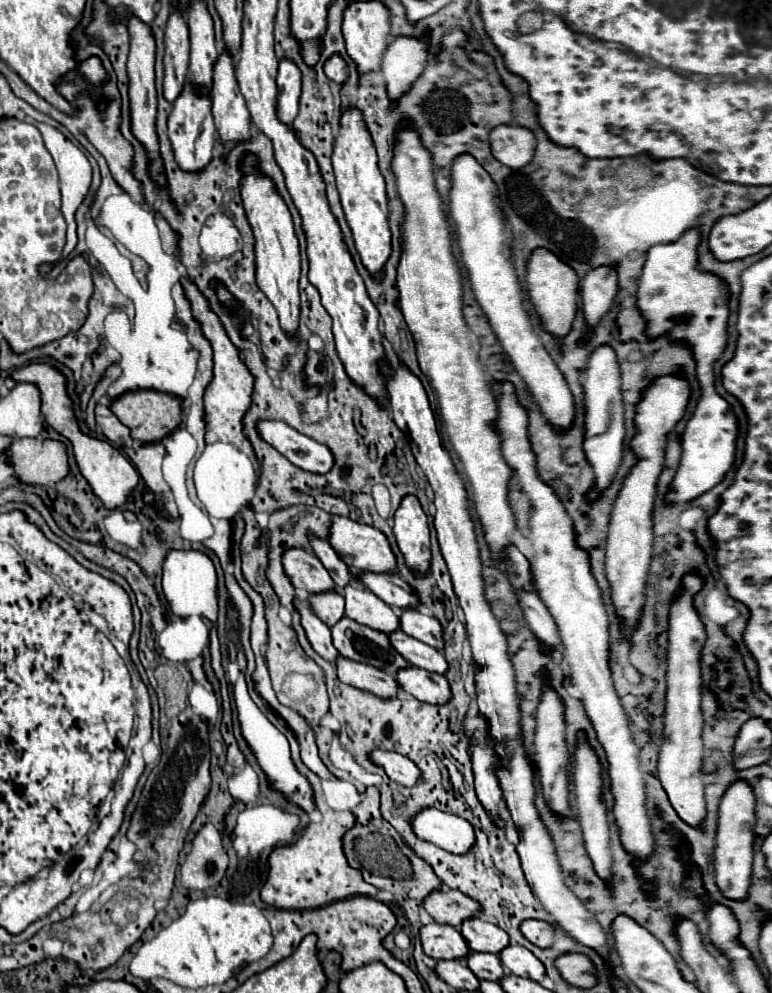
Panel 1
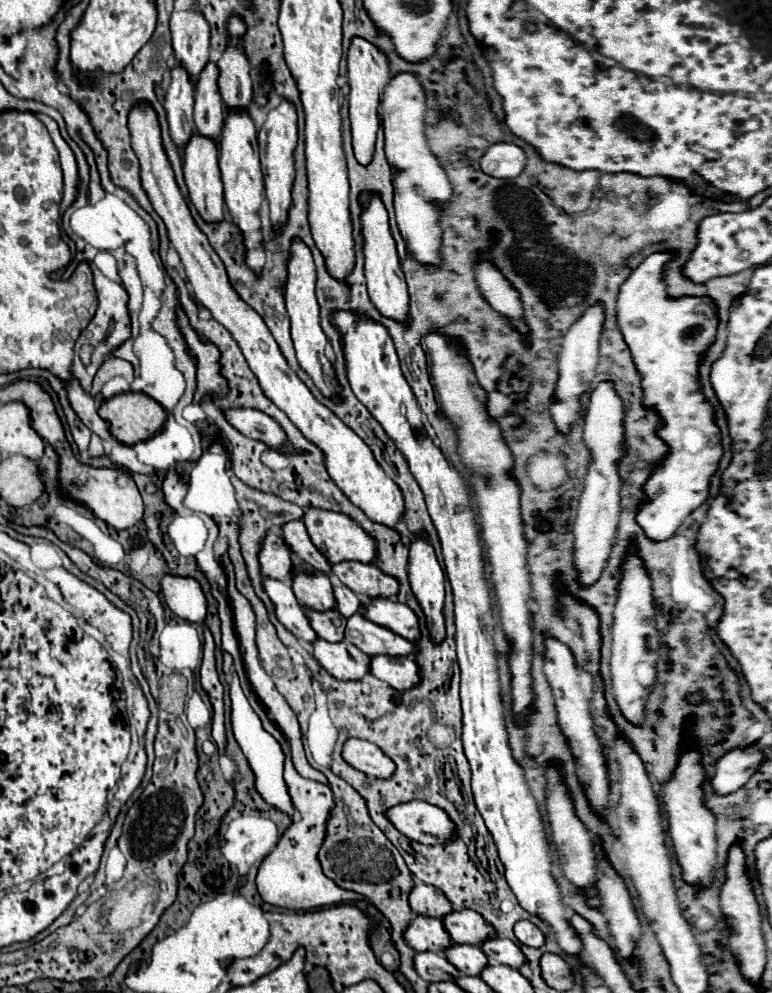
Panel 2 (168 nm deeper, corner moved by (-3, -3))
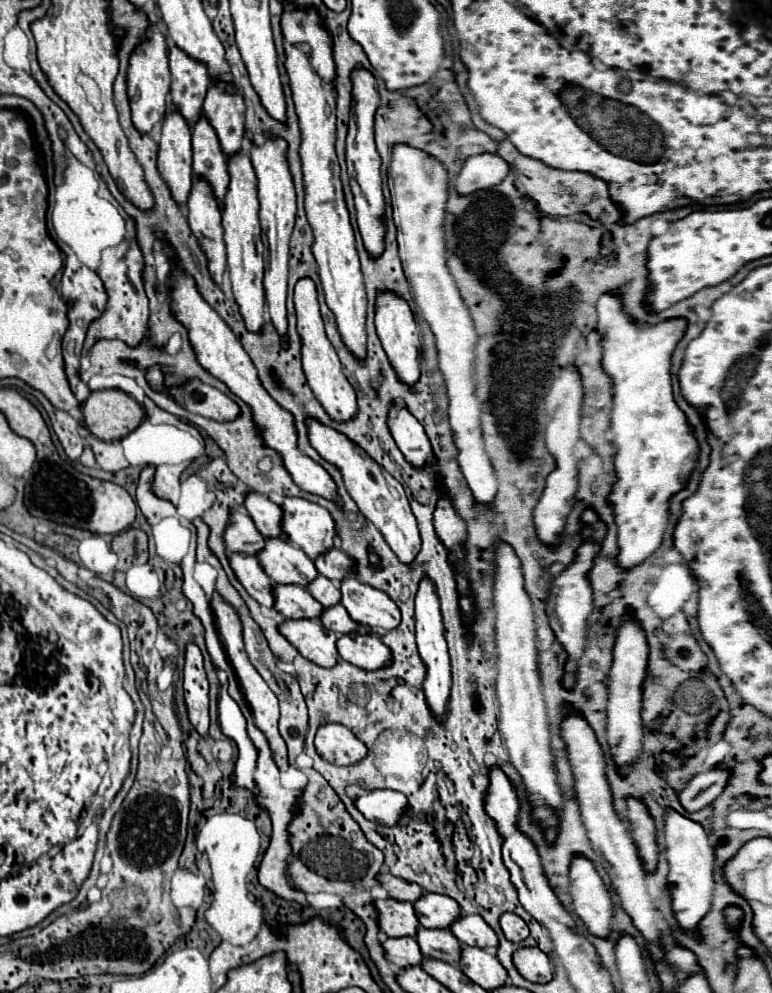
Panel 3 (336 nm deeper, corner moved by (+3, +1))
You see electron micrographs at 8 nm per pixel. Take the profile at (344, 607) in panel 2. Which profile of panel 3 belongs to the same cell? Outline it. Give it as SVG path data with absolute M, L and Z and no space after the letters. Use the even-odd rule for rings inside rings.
M317 576L317 580L311 580L307 586L305 586L305 590L317 600L317 602L321 602L323 606L333 606L333 604L339 604L339 600L341 600L341 592L339 592L339 588L329 580L329 578L325 578L325 576Z

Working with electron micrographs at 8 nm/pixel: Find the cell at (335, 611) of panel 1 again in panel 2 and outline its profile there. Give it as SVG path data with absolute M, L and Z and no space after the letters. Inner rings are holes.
M295 564L293 570L293 592L297 600L307 606L315 608L315 612L335 610L335 594L331 592L331 582L327 574L311 572L305 564Z

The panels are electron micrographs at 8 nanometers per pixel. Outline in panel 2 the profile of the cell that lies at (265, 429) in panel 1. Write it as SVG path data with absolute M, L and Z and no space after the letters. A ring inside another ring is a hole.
M241 408L241 410L229 410L227 412L227 420L245 436L259 440L263 444L267 444L269 448L285 448L287 444L287 436L283 432L283 428L271 420L271 416L259 412L259 410L249 410L249 408Z

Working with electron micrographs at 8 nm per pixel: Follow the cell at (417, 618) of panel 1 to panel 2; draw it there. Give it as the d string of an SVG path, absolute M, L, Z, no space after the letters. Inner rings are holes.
M375 598L369 604L365 604L363 614L371 622L393 630L395 634L411 642L419 640L421 636L417 614L411 608L407 608L407 604L397 602L397 598Z

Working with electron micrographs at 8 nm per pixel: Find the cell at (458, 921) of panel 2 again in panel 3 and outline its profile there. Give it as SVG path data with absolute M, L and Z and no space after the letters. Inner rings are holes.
M427 892L413 902L417 918L423 928L449 928L451 922L461 914L459 904L443 894Z

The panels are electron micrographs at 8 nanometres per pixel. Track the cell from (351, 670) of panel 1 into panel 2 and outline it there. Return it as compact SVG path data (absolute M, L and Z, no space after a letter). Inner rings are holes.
M319 638L313 642L313 650L321 666L337 680L363 680L363 676L371 672L371 658L365 652L359 652L351 642L343 640L331 644Z

